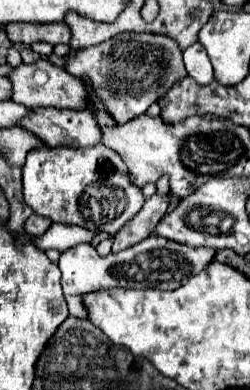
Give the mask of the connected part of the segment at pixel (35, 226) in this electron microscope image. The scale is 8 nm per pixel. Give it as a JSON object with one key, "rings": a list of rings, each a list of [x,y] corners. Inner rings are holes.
{"rings":[[[33,214],[33,216],[25,222],[27,232],[31,232],[31,234],[35,234],[35,236],[45,234],[45,232],[49,230],[49,226],[51,226],[51,220],[45,218],[45,216],[37,216],[37,214]]]}

